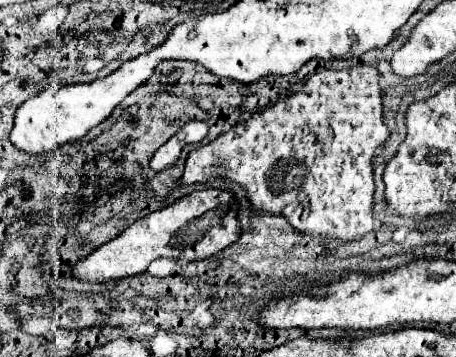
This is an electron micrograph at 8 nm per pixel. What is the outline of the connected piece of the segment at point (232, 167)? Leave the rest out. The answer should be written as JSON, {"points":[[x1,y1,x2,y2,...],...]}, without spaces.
{"points":[[357,65,351,69,343,69,343,71,335,71,335,69,327,69,321,73,315,73,307,83,305,89,287,97,285,101,279,101,275,107,267,107,259,113,253,113,247,121,239,123,232,127,226,133,219,135,213,141,193,149,189,153,189,159,185,163,185,173,181,183,183,185,191,185,191,183,201,183,201,181,209,181,215,177,229,177,233,181,239,181,239,185,243,185,247,189,247,197,251,201,251,205,255,209,263,209,263,211,273,211,279,215,285,215,289,219,289,223,303,231,303,233,311,233,311,235,323,235,329,239,343,239,343,241,351,241,351,239,361,239,365,233,369,233,373,229,373,193,375,193,375,183,373,183,373,159,383,153,383,145,385,141,391,137,389,127,383,121,383,95,381,95,381,87,379,87,379,71,371,65]]}

